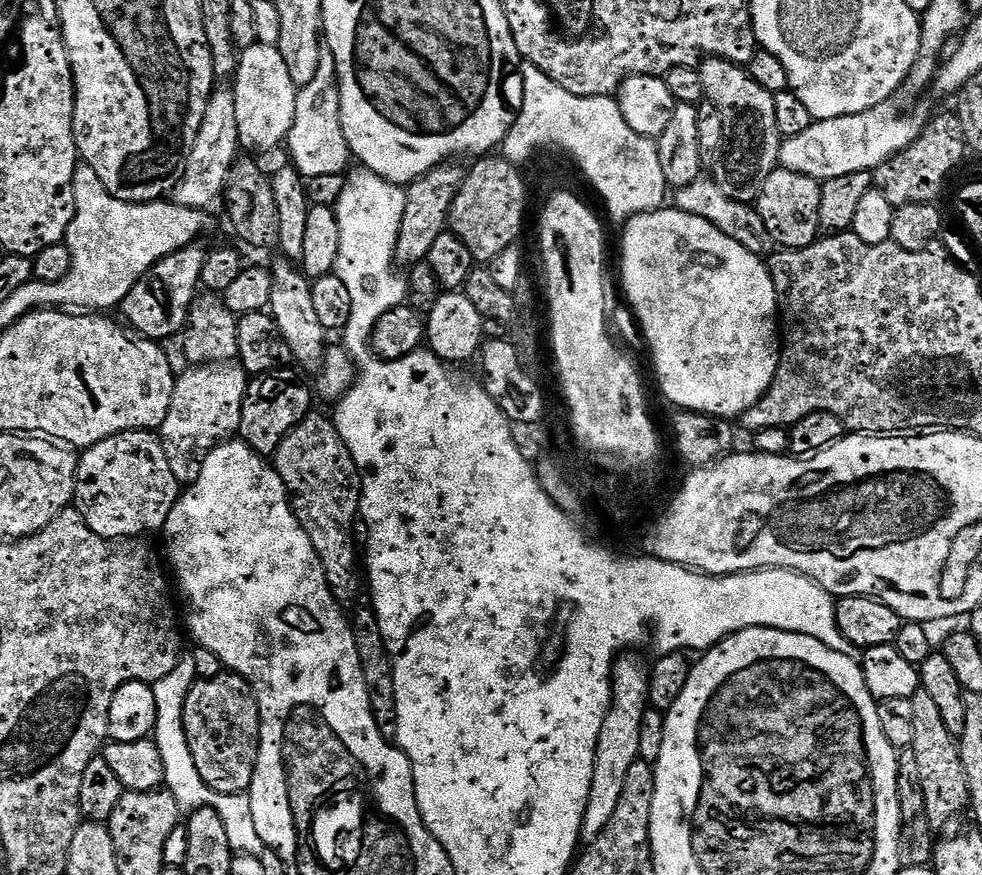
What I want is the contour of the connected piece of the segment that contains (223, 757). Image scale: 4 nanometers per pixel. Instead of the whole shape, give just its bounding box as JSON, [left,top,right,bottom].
[184,672,260,794]

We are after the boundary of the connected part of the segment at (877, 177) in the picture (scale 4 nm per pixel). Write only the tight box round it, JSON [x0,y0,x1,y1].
[874,115,966,209]

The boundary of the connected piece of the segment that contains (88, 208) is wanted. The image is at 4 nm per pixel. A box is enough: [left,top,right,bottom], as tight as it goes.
[20,164,210,313]

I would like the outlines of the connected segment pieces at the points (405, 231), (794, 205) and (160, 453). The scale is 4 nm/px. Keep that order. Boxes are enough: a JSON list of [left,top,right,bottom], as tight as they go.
[[396,166,466,265],[754,166,822,249],[74,431,182,540]]

